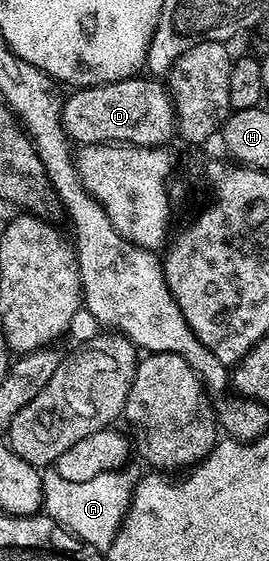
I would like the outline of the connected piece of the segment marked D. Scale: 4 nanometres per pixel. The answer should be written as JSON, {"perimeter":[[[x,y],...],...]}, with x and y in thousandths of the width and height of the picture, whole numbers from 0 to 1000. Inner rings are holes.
{"perimeter":[[[494,137],[361,155],[290,155],[238,178],[223,214],[283,258],[428,255],[494,262],[610,262],[658,239],[654,189],[625,157],[580,137]]]}

